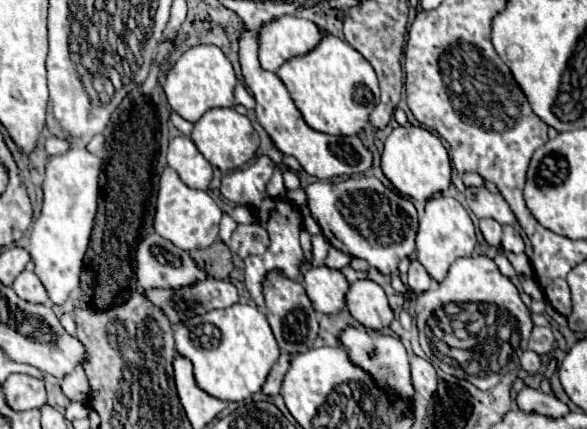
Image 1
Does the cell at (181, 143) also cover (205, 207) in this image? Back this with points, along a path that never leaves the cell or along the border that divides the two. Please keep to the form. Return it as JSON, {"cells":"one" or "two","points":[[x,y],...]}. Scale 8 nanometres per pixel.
{"cells":"two","points":[[167,165],[177,171],[179,178],[189,188],[209,191]]}

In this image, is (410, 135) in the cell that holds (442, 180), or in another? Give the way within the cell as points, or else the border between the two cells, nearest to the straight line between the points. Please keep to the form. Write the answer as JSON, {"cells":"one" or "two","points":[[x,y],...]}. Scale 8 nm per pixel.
{"cells":"one","points":[[429,174],[415,144]]}

